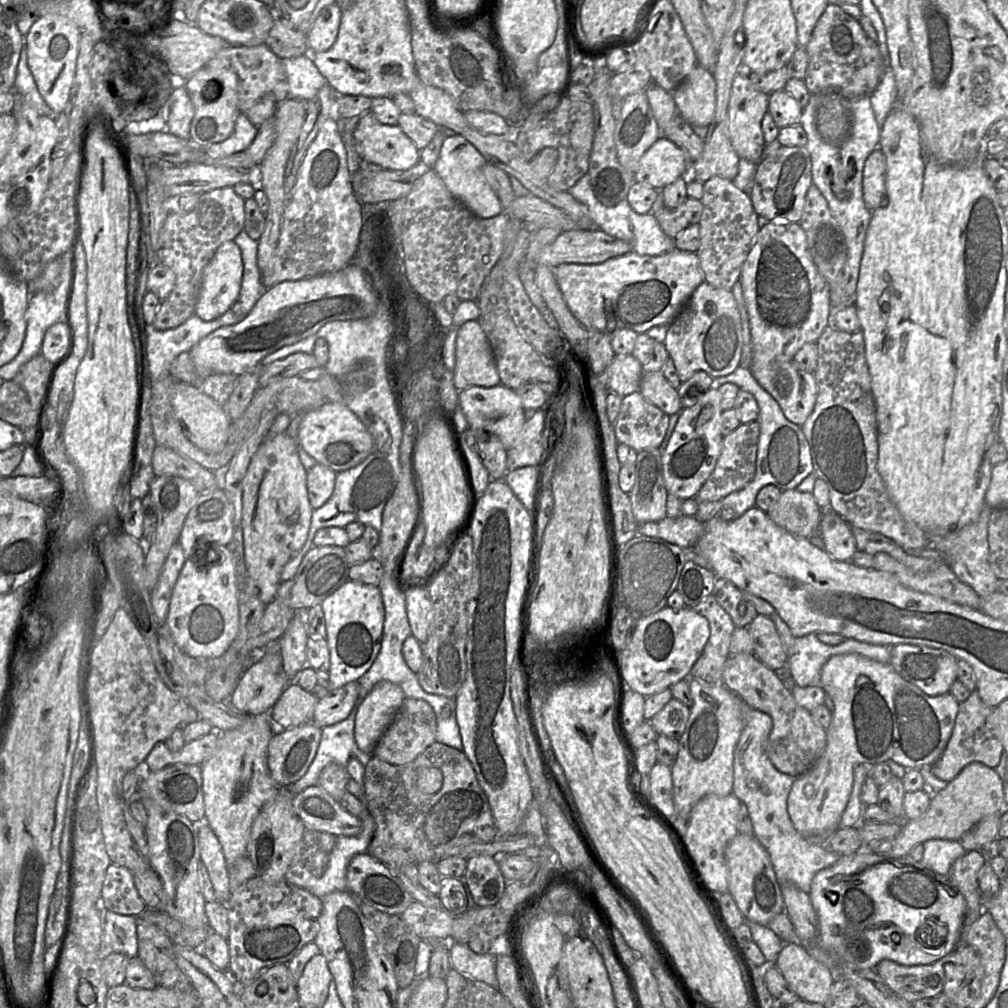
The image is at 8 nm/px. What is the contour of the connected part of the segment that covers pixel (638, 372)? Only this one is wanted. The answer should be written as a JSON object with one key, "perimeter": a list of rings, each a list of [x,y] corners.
{"perimeter":[[[615,355],[609,367],[608,390],[625,397],[639,392],[643,365],[632,355]]]}

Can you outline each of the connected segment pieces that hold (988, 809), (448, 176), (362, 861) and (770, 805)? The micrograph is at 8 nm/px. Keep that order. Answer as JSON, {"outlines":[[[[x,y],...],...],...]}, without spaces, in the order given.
{"outlines":[[[[980,762],[966,766],[945,789],[932,795],[927,812],[918,819],[905,821],[889,852],[881,853],[888,858],[908,856],[916,845],[931,839],[959,840],[982,819],[1002,814],[1005,808],[1003,781],[995,771]]],[[[446,136],[433,170],[443,180],[449,192],[480,218],[492,218],[503,212],[500,199],[482,172],[485,157],[463,136]]],[[[367,852],[355,855],[346,872],[347,889],[360,902],[389,915],[398,915],[414,901],[401,880]]],[[[744,702],[742,715],[744,728],[734,750],[732,794],[747,806],[754,837],[768,852],[779,884],[792,882],[808,894],[815,874],[833,866],[842,856],[826,845],[809,842],[794,827],[788,814],[787,802],[796,777],[778,771],[765,752],[765,742],[773,728],[772,718]]]]}

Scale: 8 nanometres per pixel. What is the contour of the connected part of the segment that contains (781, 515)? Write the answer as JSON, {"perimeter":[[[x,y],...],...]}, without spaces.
{"perimeter":[[[792,489],[782,491],[778,501],[766,513],[780,528],[794,536],[809,539],[819,532],[822,511],[813,493]]]}

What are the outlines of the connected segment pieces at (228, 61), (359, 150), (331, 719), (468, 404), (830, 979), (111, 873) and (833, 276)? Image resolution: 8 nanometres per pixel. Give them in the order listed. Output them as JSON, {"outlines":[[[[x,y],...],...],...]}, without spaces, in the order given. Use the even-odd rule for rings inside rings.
{"outlines":[[[[266,43],[256,46],[230,45],[222,48],[205,67],[230,69],[237,74],[239,111],[246,113],[266,94],[273,94],[277,106],[279,102],[290,98],[289,83],[281,60]]],[[[370,111],[361,115],[353,132],[354,152],[364,165],[401,171],[411,169],[420,163],[420,150],[398,125],[379,122]]],[[[353,681],[331,690],[315,705],[311,722],[320,728],[336,724],[348,717],[358,697],[358,682]]],[[[502,384],[490,388],[471,386],[459,391],[458,406],[462,410],[470,429],[494,434],[506,451],[512,447],[526,422],[525,409],[520,398],[514,390]]],[[[784,943],[775,965],[801,1000],[826,1002],[836,978],[803,945]]],[[[114,863],[106,870],[101,905],[115,913],[132,916],[139,916],[147,909],[135,887],[132,872]]],[[[811,184],[807,191],[803,214],[799,223],[806,234],[808,249],[814,264],[827,281],[830,292],[835,292],[835,288],[843,278],[847,246],[841,227],[833,217],[826,199],[814,184]]]]}

